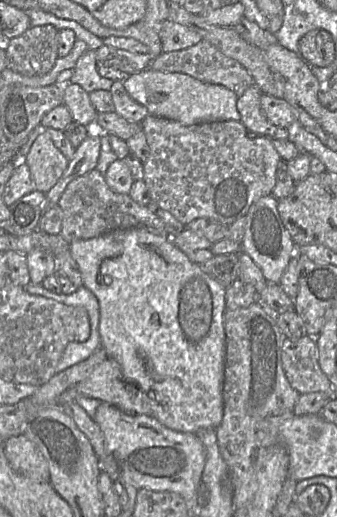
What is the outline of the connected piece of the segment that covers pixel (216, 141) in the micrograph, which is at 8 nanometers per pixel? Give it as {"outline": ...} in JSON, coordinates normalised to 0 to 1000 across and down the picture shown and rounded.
{"outline":[[[442,222],[418,236],[418,248],[442,280],[442,302],[427,315],[427,352],[448,387],[546,435],[588,422],[623,422],[680,439],[727,420],[757,389],[801,377],[813,366],[822,323],[837,308],[795,265],[736,253],[715,234],[543,242]]]}

